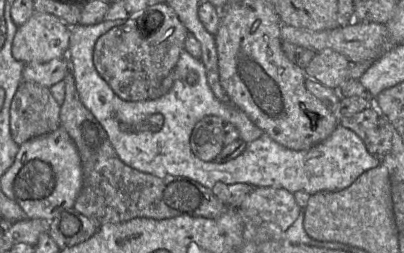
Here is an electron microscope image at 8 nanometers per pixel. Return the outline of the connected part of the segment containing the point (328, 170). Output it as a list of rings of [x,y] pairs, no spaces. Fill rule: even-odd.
[[[116,19],[89,26],[79,23],[70,27],[68,60],[70,61],[70,73],[75,78],[81,102],[104,127],[119,158],[128,166],[157,177],[182,176],[194,180],[209,189],[212,189],[217,183],[246,183],[254,188],[283,188],[292,194],[302,191],[311,196],[320,191],[343,190],[350,186],[362,173],[380,165],[376,155],[372,155],[367,151],[363,140],[355,132],[341,124],[335,128],[326,140],[307,150],[292,150],[277,143],[258,128],[243,111],[216,98],[209,86],[205,65],[185,49],[181,52],[179,60],[174,67],[173,86],[166,94],[144,101],[125,101],[121,99],[97,72],[93,62],[93,52],[95,43],[100,36],[113,27],[122,25],[125,21]],[[189,71],[194,71],[198,76],[197,82],[193,85],[186,81]],[[209,115],[218,116],[225,123],[232,123],[236,126],[240,139],[248,143],[241,155],[227,162],[205,162],[194,155],[190,146],[192,130],[198,121]],[[122,123],[130,125],[130,132],[124,132],[120,129]]]

